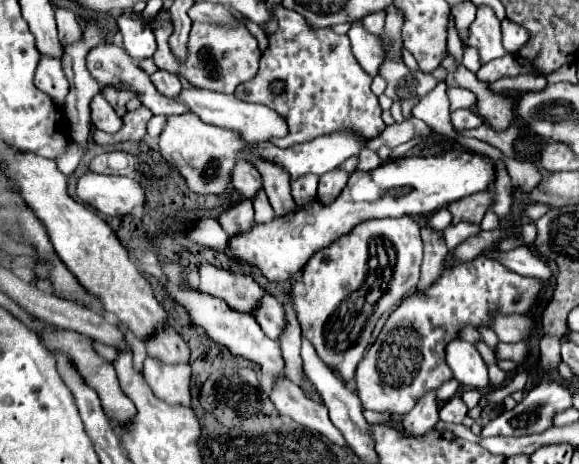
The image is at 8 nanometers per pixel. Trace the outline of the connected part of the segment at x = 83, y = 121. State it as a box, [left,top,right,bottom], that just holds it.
[62,22,104,146]

